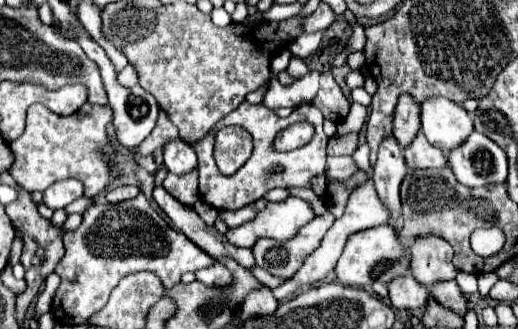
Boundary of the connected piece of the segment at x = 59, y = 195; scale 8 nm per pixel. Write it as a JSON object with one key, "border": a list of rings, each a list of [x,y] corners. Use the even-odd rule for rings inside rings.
{"border":[[[68,178],[57,181],[53,185],[50,185],[46,191],[44,191],[44,203],[50,207],[50,209],[62,209],[66,207],[68,203],[72,203],[74,199],[82,197],[84,195],[84,185],[75,178]]]}

